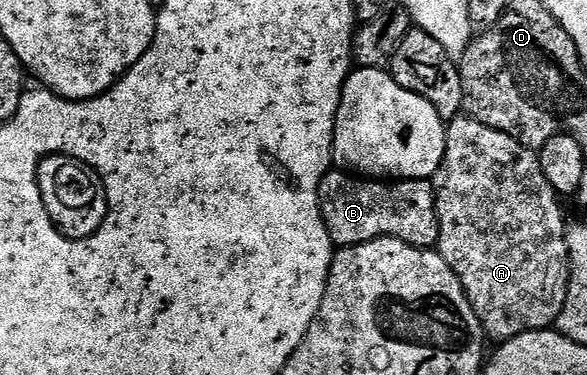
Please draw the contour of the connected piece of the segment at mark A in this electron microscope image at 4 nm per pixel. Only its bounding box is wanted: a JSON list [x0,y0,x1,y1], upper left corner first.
[433,116,571,344]

